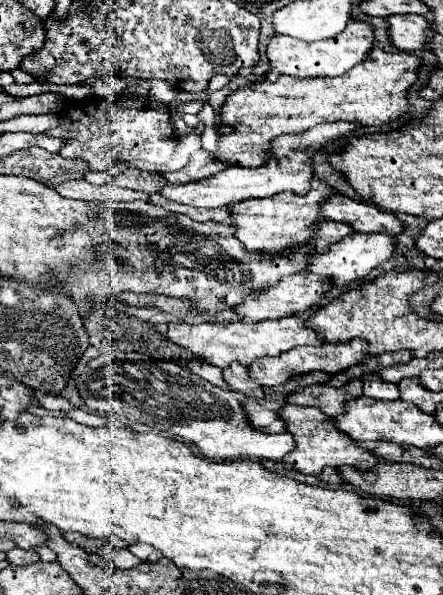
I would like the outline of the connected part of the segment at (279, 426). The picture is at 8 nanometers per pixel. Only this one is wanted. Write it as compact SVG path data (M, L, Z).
M280 394L280 400L274 400L274 398L264 398L264 400L246 398L242 408L246 410L246 416L250 418L250 424L256 430L262 430L262 432L268 432L268 434L286 432L286 424L276 414L286 404L284 396L286 394Z

